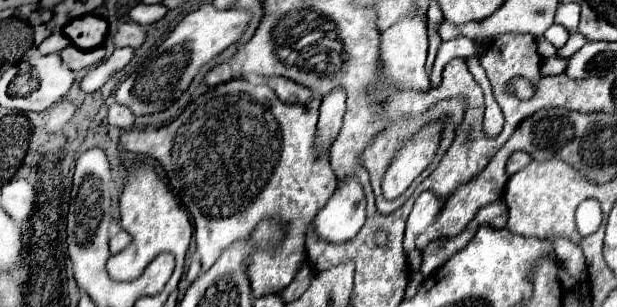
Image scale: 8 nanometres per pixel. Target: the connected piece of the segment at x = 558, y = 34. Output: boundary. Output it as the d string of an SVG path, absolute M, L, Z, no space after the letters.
M553 24L545 31L545 39L549 39L557 49L561 49L566 44L567 39L569 39L569 33L565 31L565 27Z

